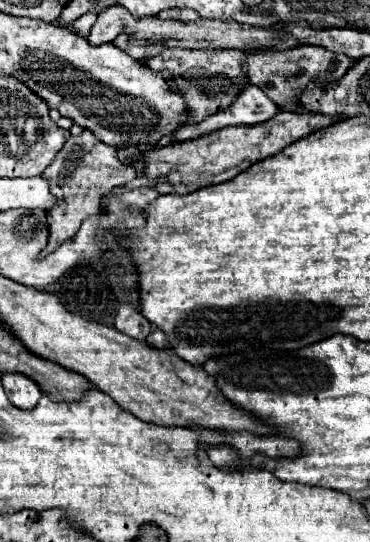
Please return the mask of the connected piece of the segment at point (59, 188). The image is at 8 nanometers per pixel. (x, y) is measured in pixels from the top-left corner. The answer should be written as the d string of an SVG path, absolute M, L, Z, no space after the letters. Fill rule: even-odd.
M89 130L81 132L79 136L71 136L63 150L55 156L55 160L45 168L43 178L49 180L49 190L57 198L57 206L45 210L49 218L49 242L45 250L39 254L45 258L47 254L55 252L63 242L73 240L75 234L81 228L81 222L87 216L101 212L101 200L117 186L127 184L137 176L133 166L123 166L123 162L117 158L117 148L107 146L95 138Z

